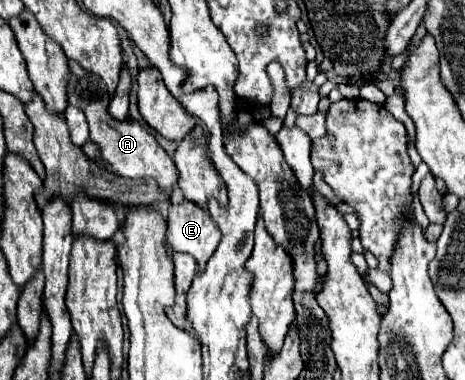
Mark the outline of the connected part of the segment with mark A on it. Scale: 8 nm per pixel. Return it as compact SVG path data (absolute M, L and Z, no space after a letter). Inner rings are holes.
M69 62L71 68L71 78L69 78L69 104L77 106L85 112L87 124L91 130L91 140L101 148L105 164L111 166L111 170L121 176L121 178L153 178L159 188L165 194L171 194L179 182L179 172L173 164L173 160L167 156L167 152L159 146L159 142L149 134L145 128L141 128L139 122L135 120L125 120L117 122L109 116L107 106L109 106L109 94L101 78L95 74L89 74L75 62Z

